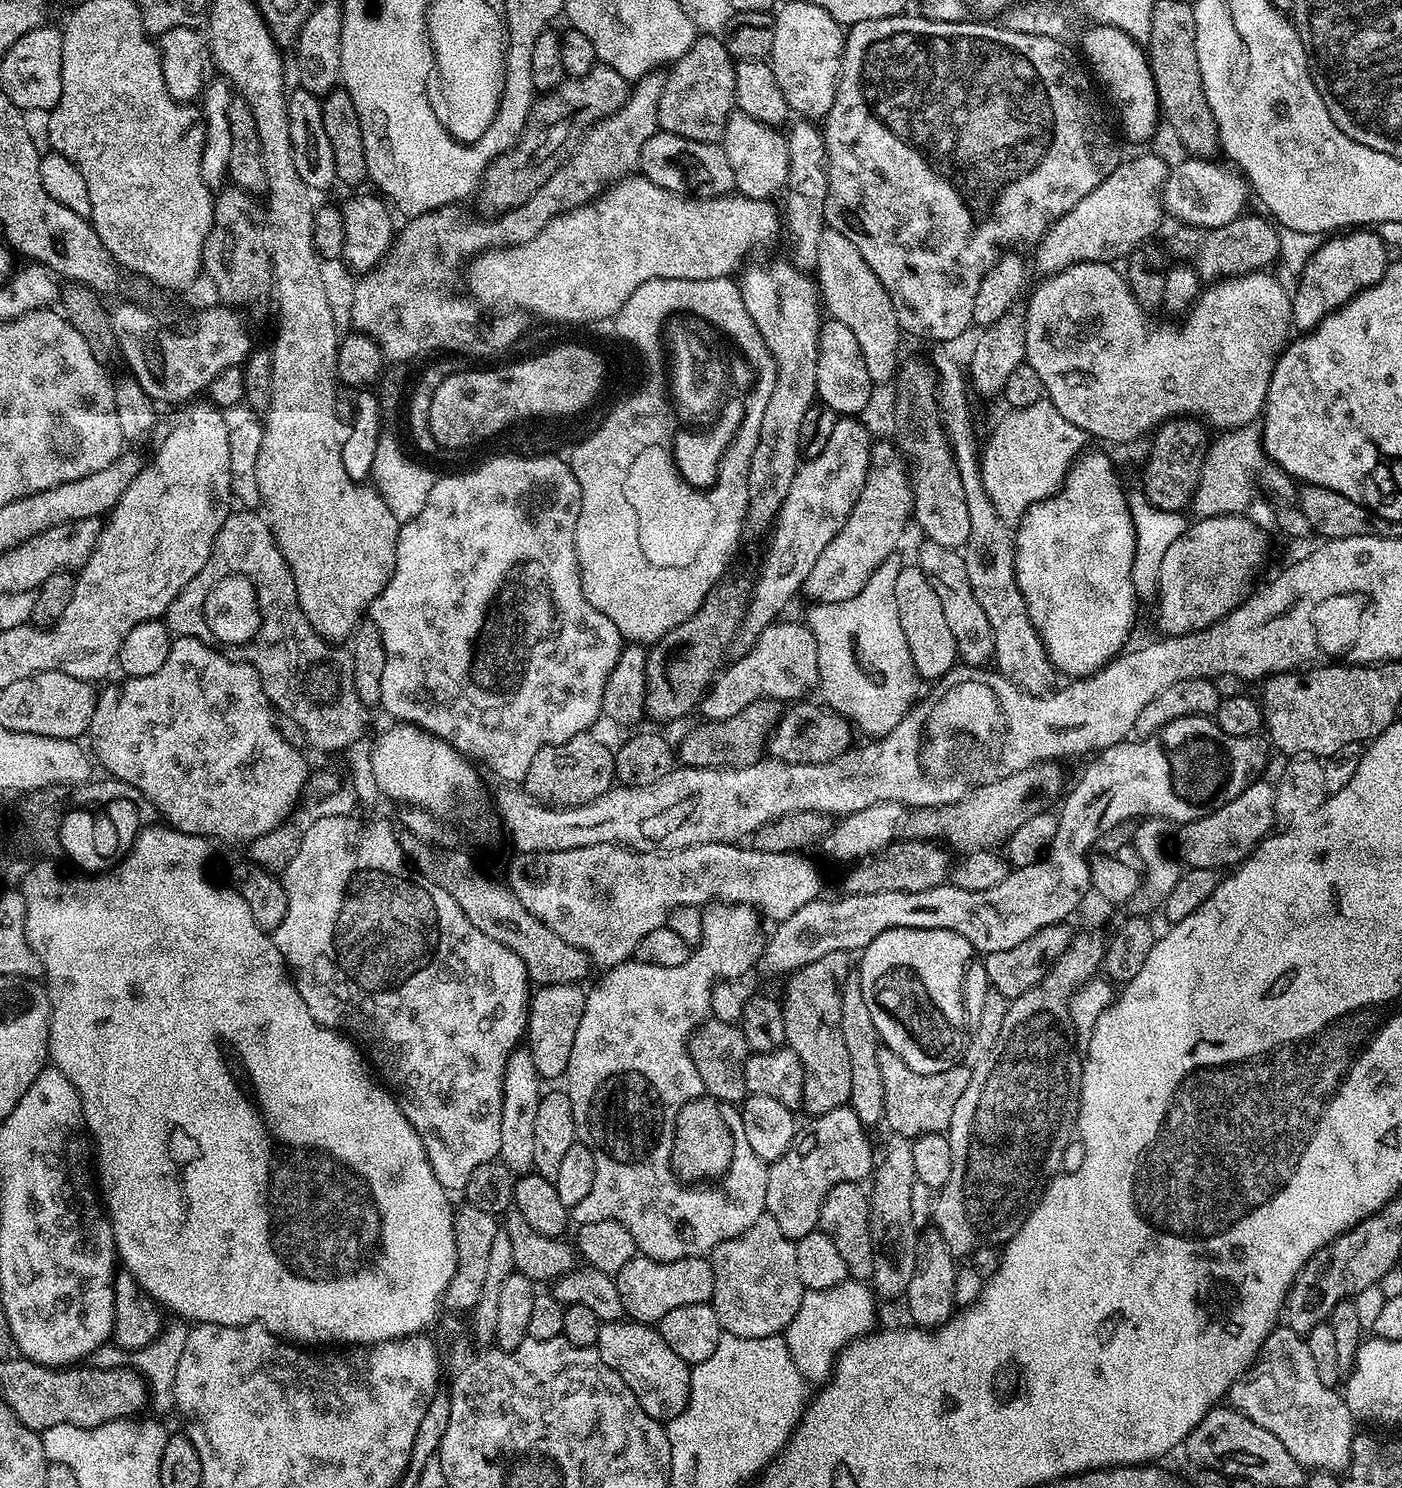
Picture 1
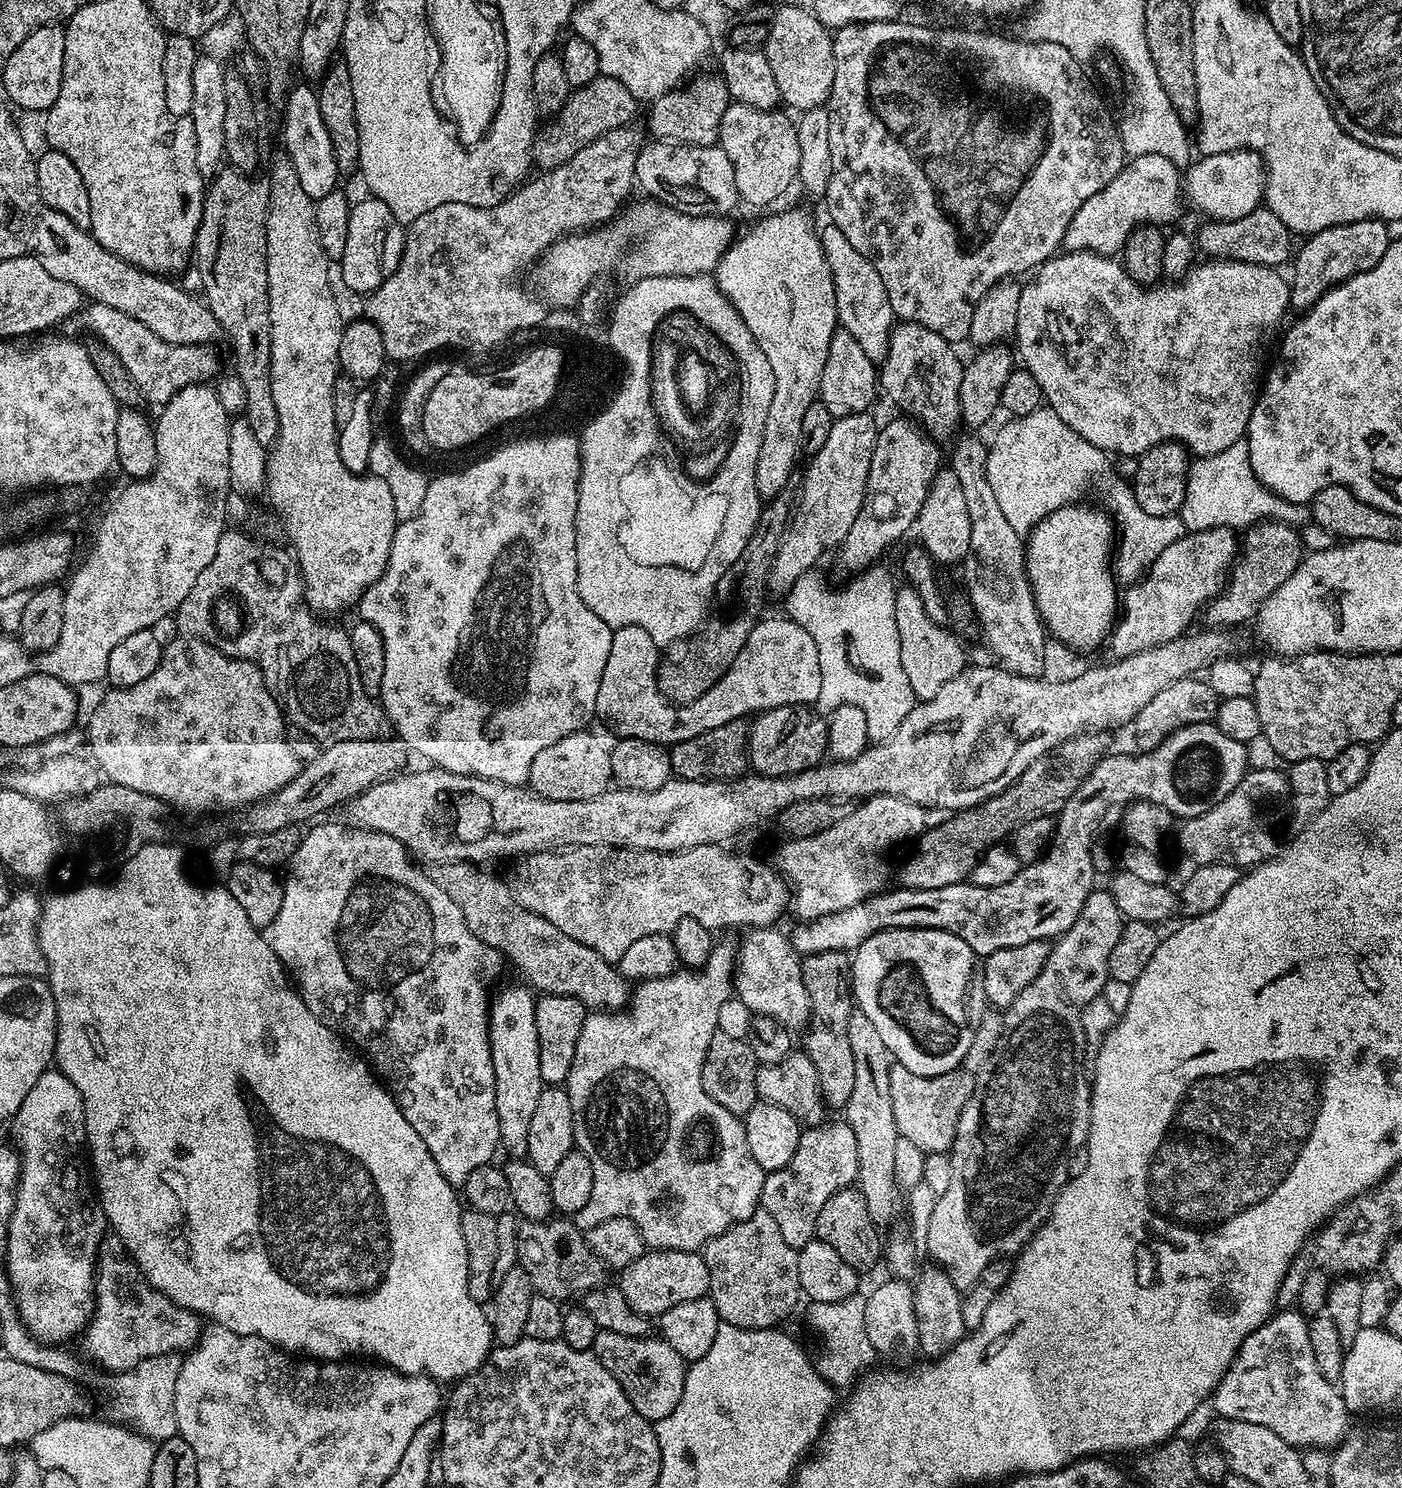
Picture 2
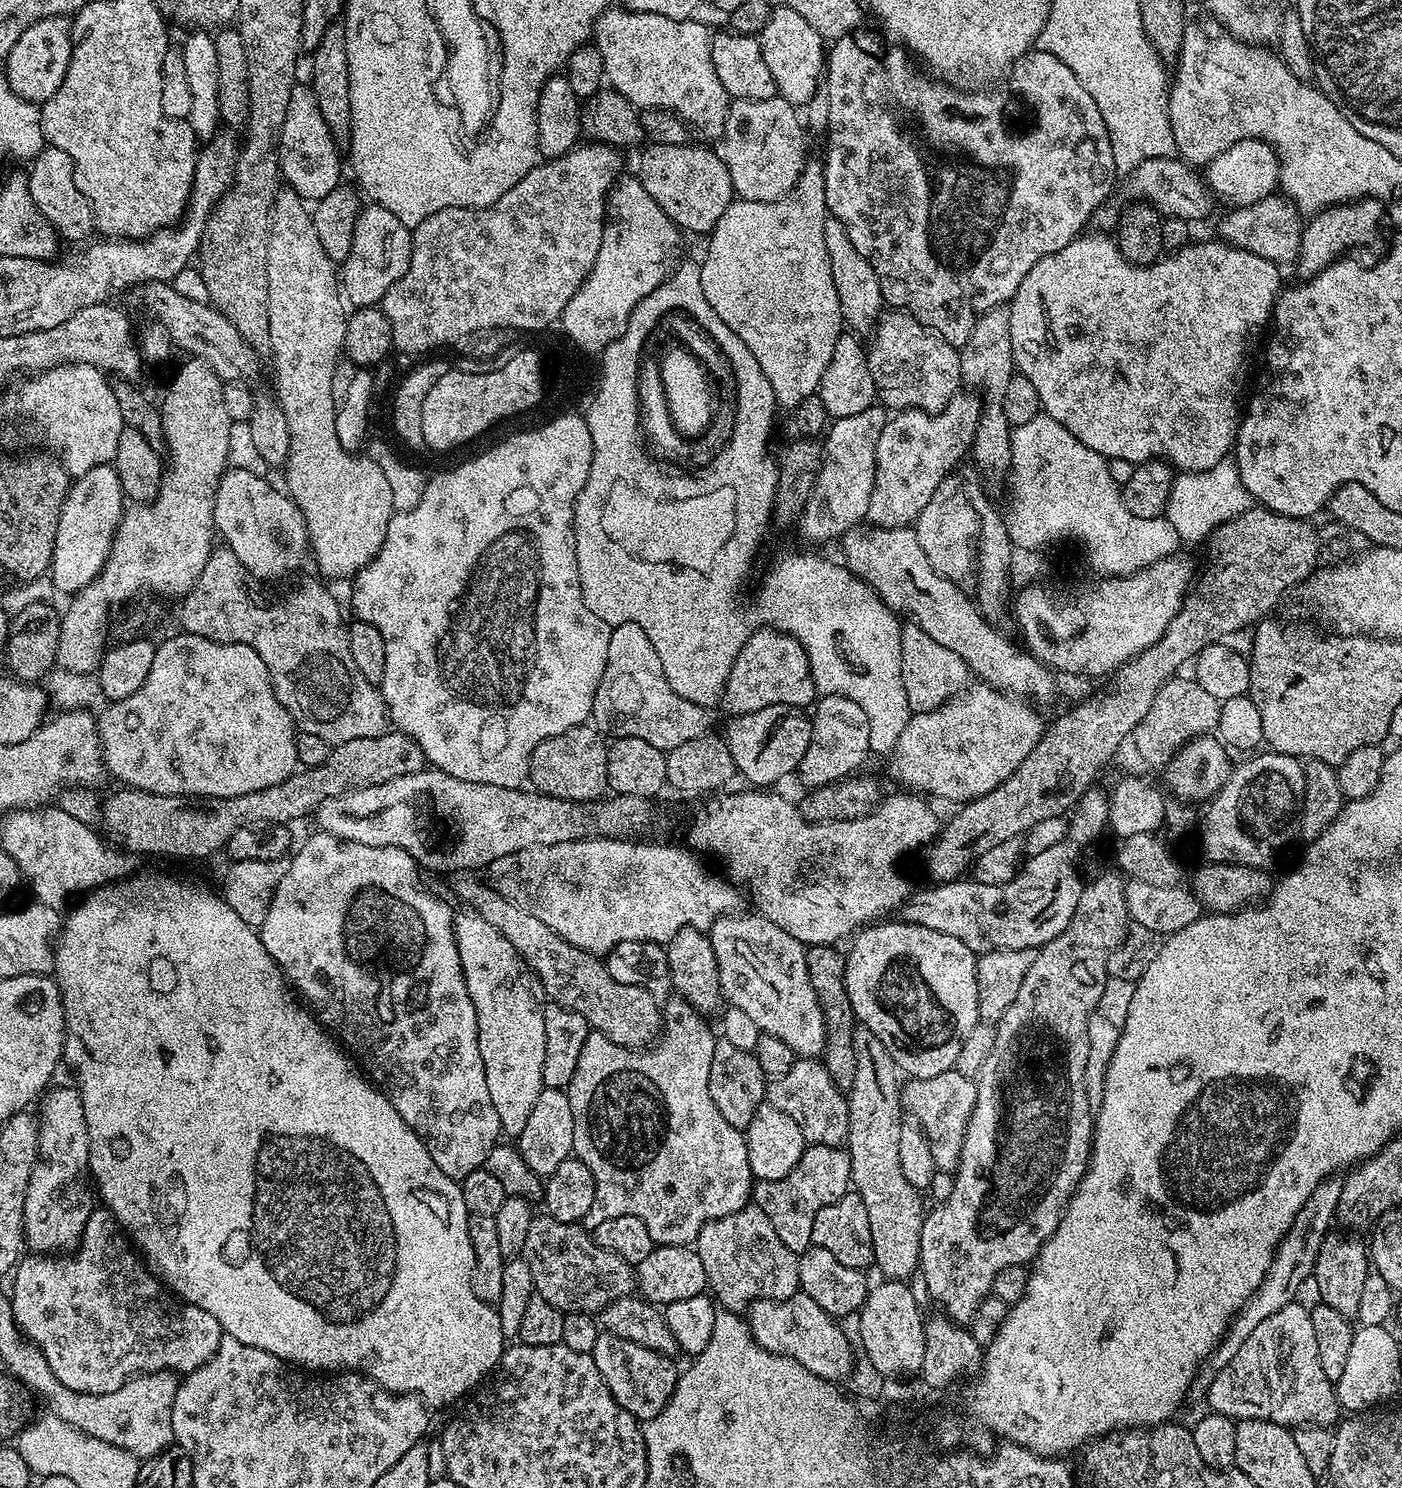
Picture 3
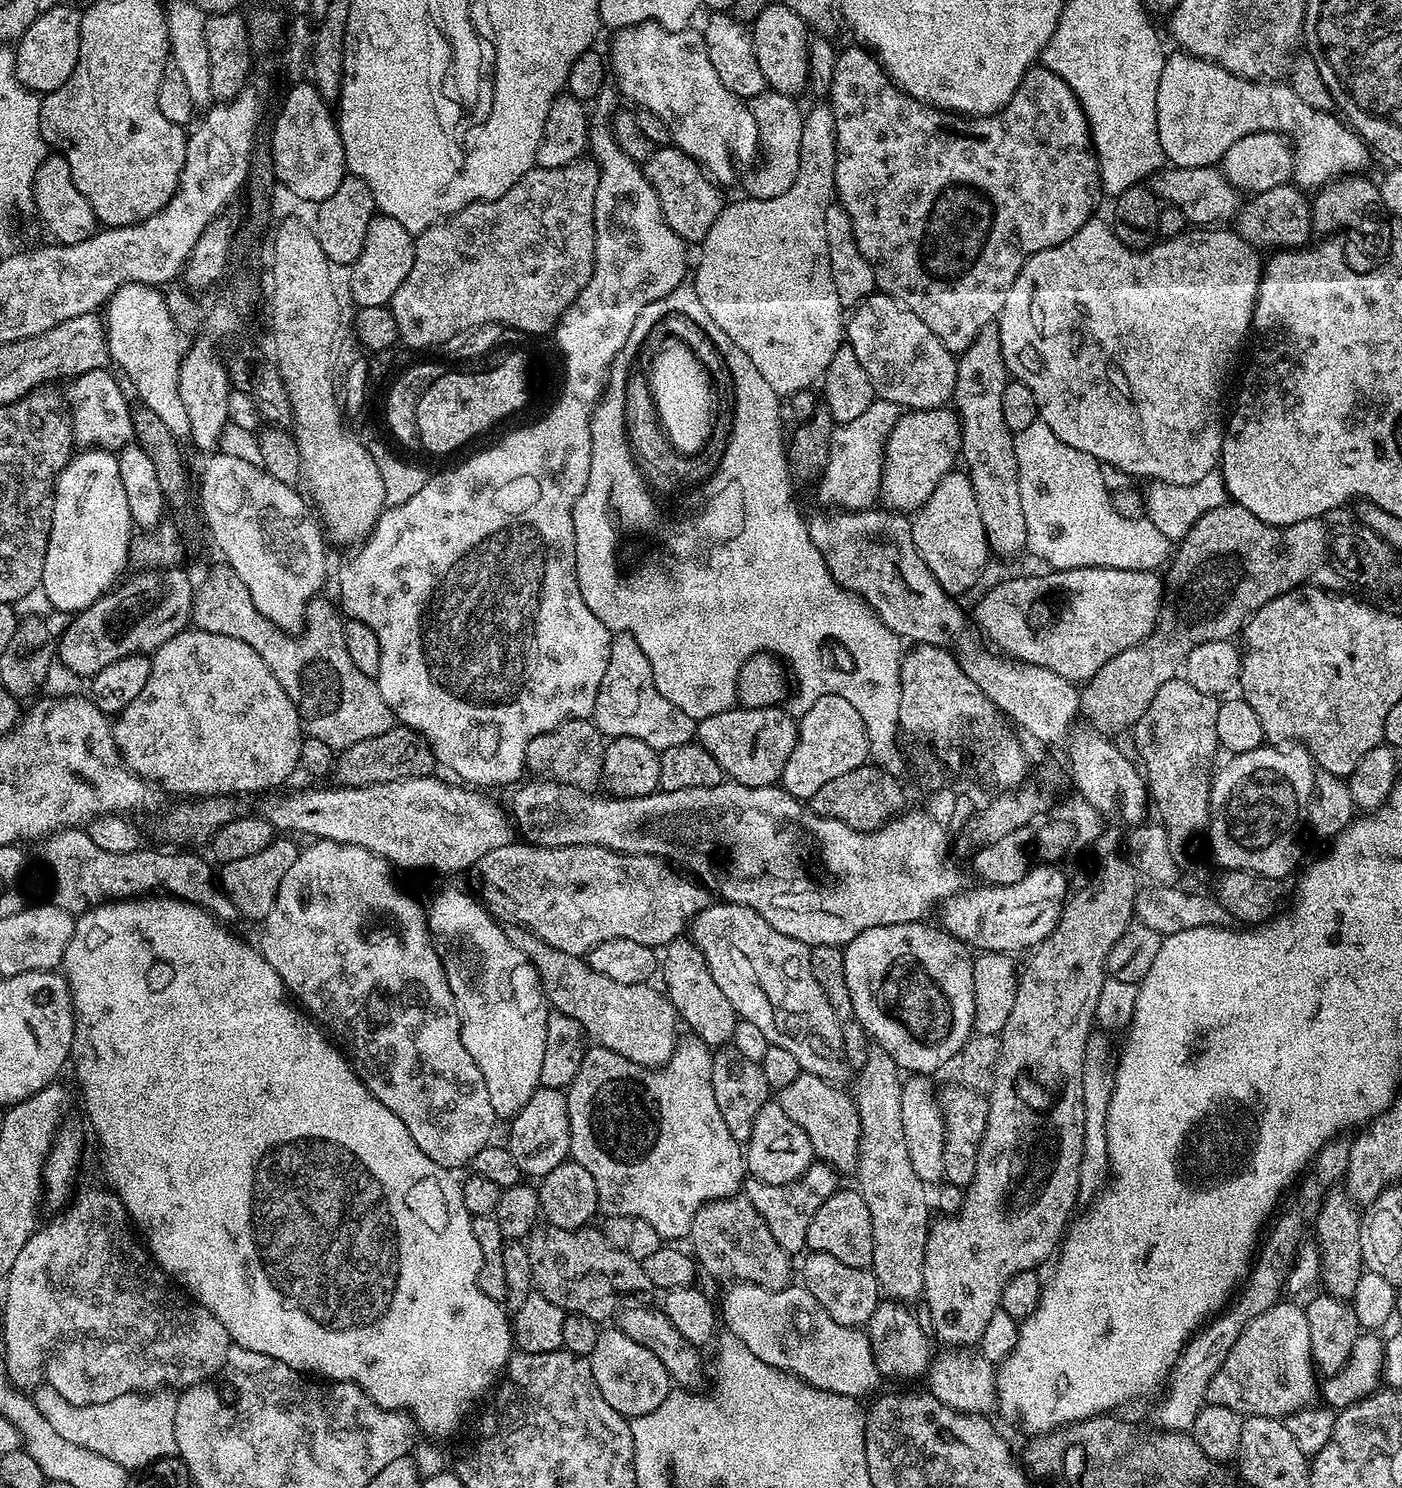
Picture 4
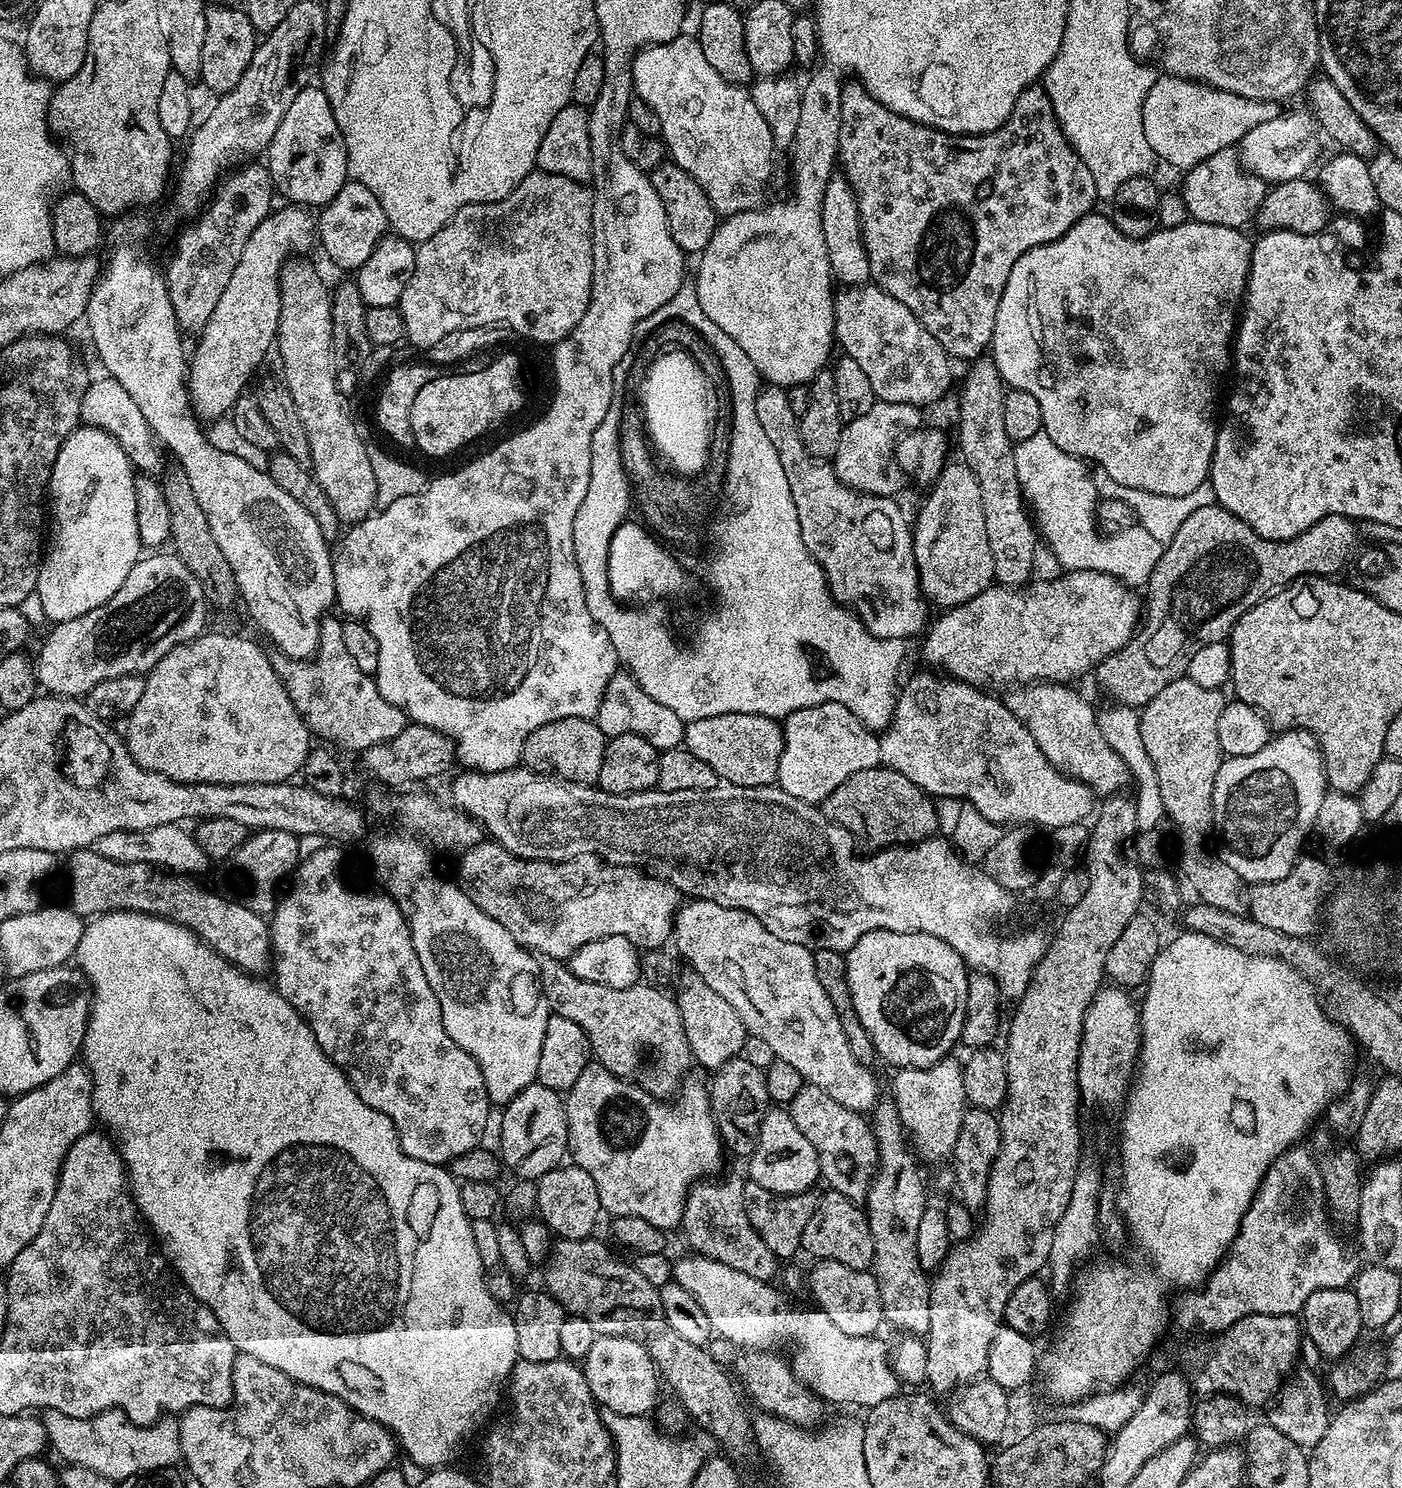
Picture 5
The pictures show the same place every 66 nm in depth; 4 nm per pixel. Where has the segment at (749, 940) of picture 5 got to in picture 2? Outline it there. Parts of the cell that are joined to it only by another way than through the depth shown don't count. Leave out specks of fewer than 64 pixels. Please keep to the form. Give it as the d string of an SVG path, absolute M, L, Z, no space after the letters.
M779 927L753 928L748 937L738 944L738 955L734 960L734 992L756 1016L769 1016L776 1019L780 1026L789 1030L803 1029L808 1023L812 1011L812 1003L804 985L804 972L800 969L801 957L792 947L791 939L779 932Z

